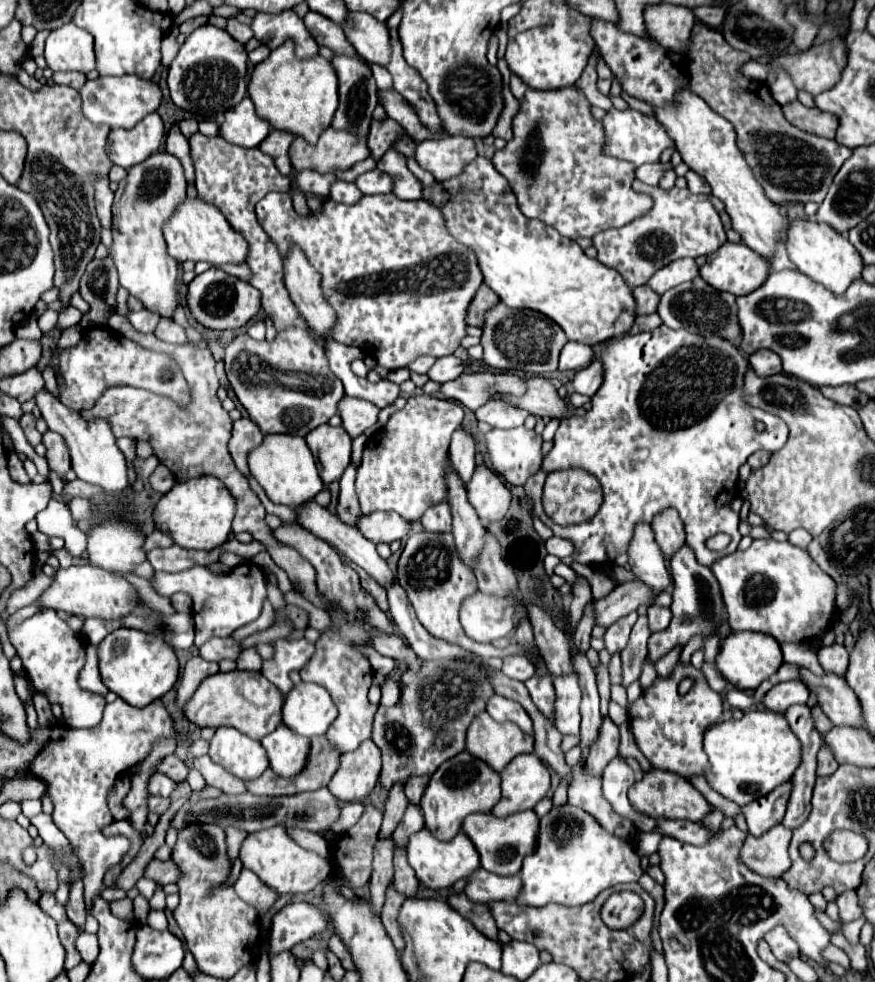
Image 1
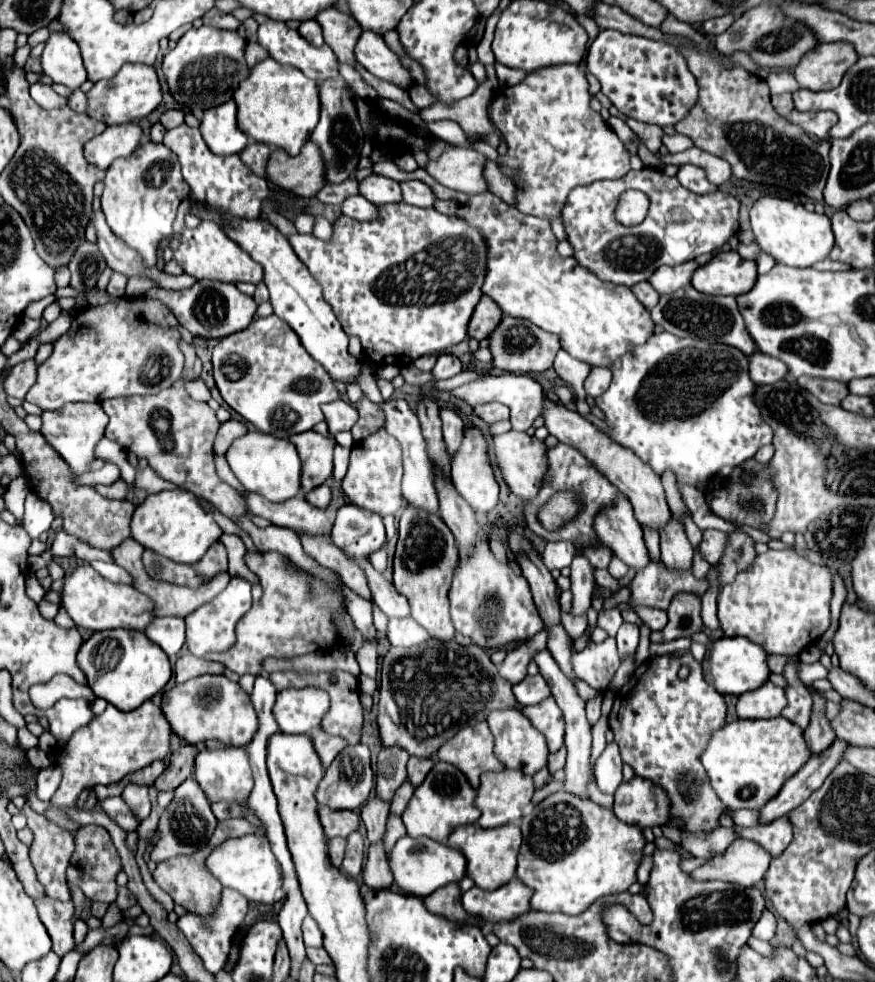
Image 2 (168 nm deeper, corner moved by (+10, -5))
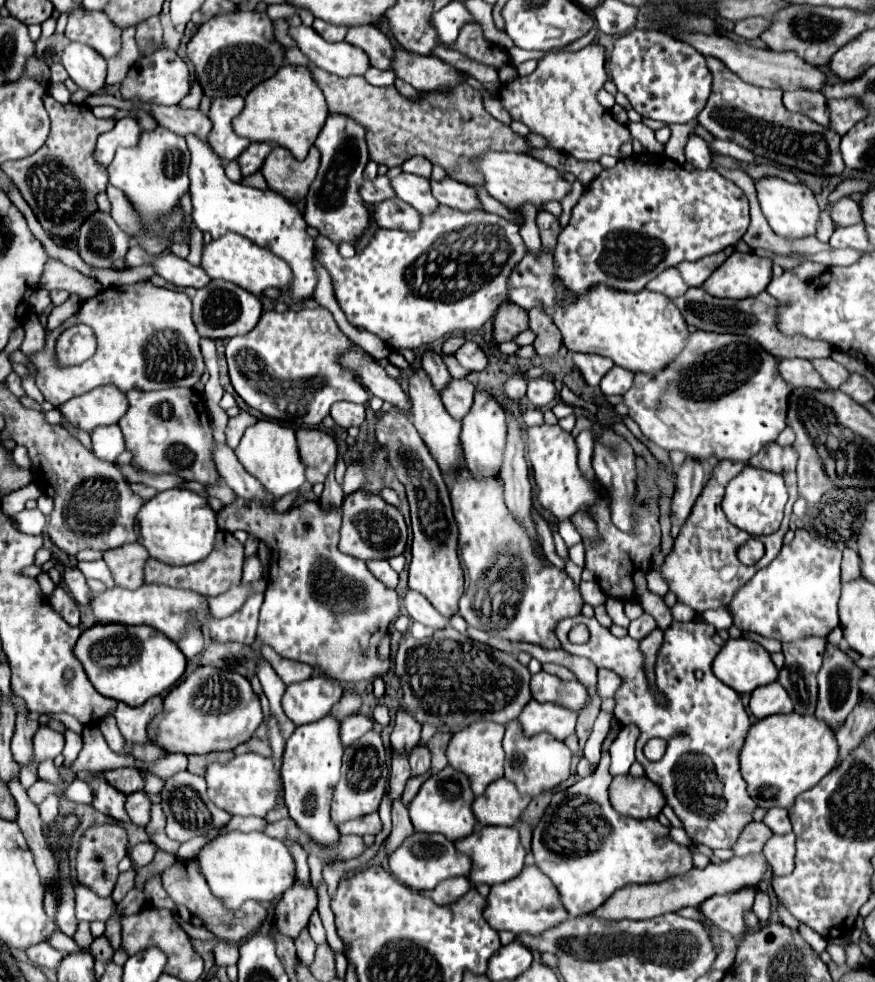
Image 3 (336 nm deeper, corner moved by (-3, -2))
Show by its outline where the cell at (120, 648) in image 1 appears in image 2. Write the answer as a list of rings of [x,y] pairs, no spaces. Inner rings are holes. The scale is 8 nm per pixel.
[[[97,631],[83,643],[83,647],[79,647],[77,663],[85,673],[93,695],[105,699],[121,711],[133,711],[143,701],[159,693],[171,679],[171,665],[165,651],[141,631]]]

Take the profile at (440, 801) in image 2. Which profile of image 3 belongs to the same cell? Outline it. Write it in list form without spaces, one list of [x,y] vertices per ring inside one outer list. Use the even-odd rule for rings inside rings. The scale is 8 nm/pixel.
[[[446,766],[438,774],[432,774],[412,800],[408,812],[412,818],[412,824],[418,832],[440,832],[448,840],[456,842],[470,832],[474,832],[476,826],[476,816],[472,812],[472,802],[474,802],[474,792],[470,786],[470,778],[464,772],[454,770],[452,766]]]

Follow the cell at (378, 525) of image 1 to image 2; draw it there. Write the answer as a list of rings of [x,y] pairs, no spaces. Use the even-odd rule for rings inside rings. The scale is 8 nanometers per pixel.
[[[347,503],[339,507],[333,523],[331,541],[349,555],[369,557],[385,543],[385,525],[373,511],[363,511]]]

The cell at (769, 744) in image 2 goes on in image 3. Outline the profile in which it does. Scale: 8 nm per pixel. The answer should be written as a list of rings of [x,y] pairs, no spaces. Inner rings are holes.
[[[790,712],[790,714],[774,714],[774,716],[762,718],[756,724],[752,724],[740,748],[738,760],[740,760],[742,778],[748,784],[748,794],[760,808],[774,808],[774,806],[790,808],[792,800],[800,792],[816,786],[834,768],[836,752],[838,752],[836,738],[826,724],[820,724],[816,716],[802,716],[796,712]]]

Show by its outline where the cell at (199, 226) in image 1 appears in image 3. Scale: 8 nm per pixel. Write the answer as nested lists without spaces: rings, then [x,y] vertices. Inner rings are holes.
[[[228,232],[216,240],[210,240],[204,250],[202,250],[202,264],[204,272],[210,278],[220,278],[238,284],[240,288],[252,292],[252,294],[262,294],[266,288],[280,288],[286,290],[290,284],[290,268],[284,266],[284,260],[268,252],[266,248],[260,248],[252,244],[248,238]]]

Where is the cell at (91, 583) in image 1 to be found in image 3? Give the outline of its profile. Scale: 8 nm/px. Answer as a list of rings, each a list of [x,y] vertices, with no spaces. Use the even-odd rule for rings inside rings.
[[[146,584],[136,590],[126,590],[126,588],[110,588],[104,592],[92,592],[90,598],[90,610],[94,618],[102,624],[146,624],[152,626],[160,632],[164,632],[170,640],[178,640],[180,634],[186,628],[186,622],[190,616],[196,618],[198,626],[202,626],[204,616],[208,612],[206,598],[188,590],[180,588],[170,588],[170,586],[156,586],[156,584]]]

